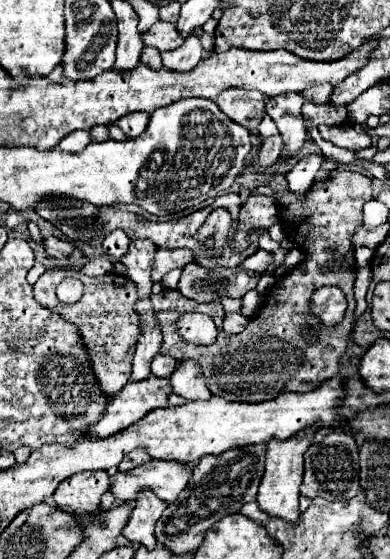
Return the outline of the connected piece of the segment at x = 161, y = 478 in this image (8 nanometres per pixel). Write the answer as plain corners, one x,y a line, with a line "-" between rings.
152,459
128,473
116,473
110,477
110,493
116,503
134,501
136,495
144,489
152,489
154,495
166,503
172,503
180,491
188,485
192,469
180,463
168,463

